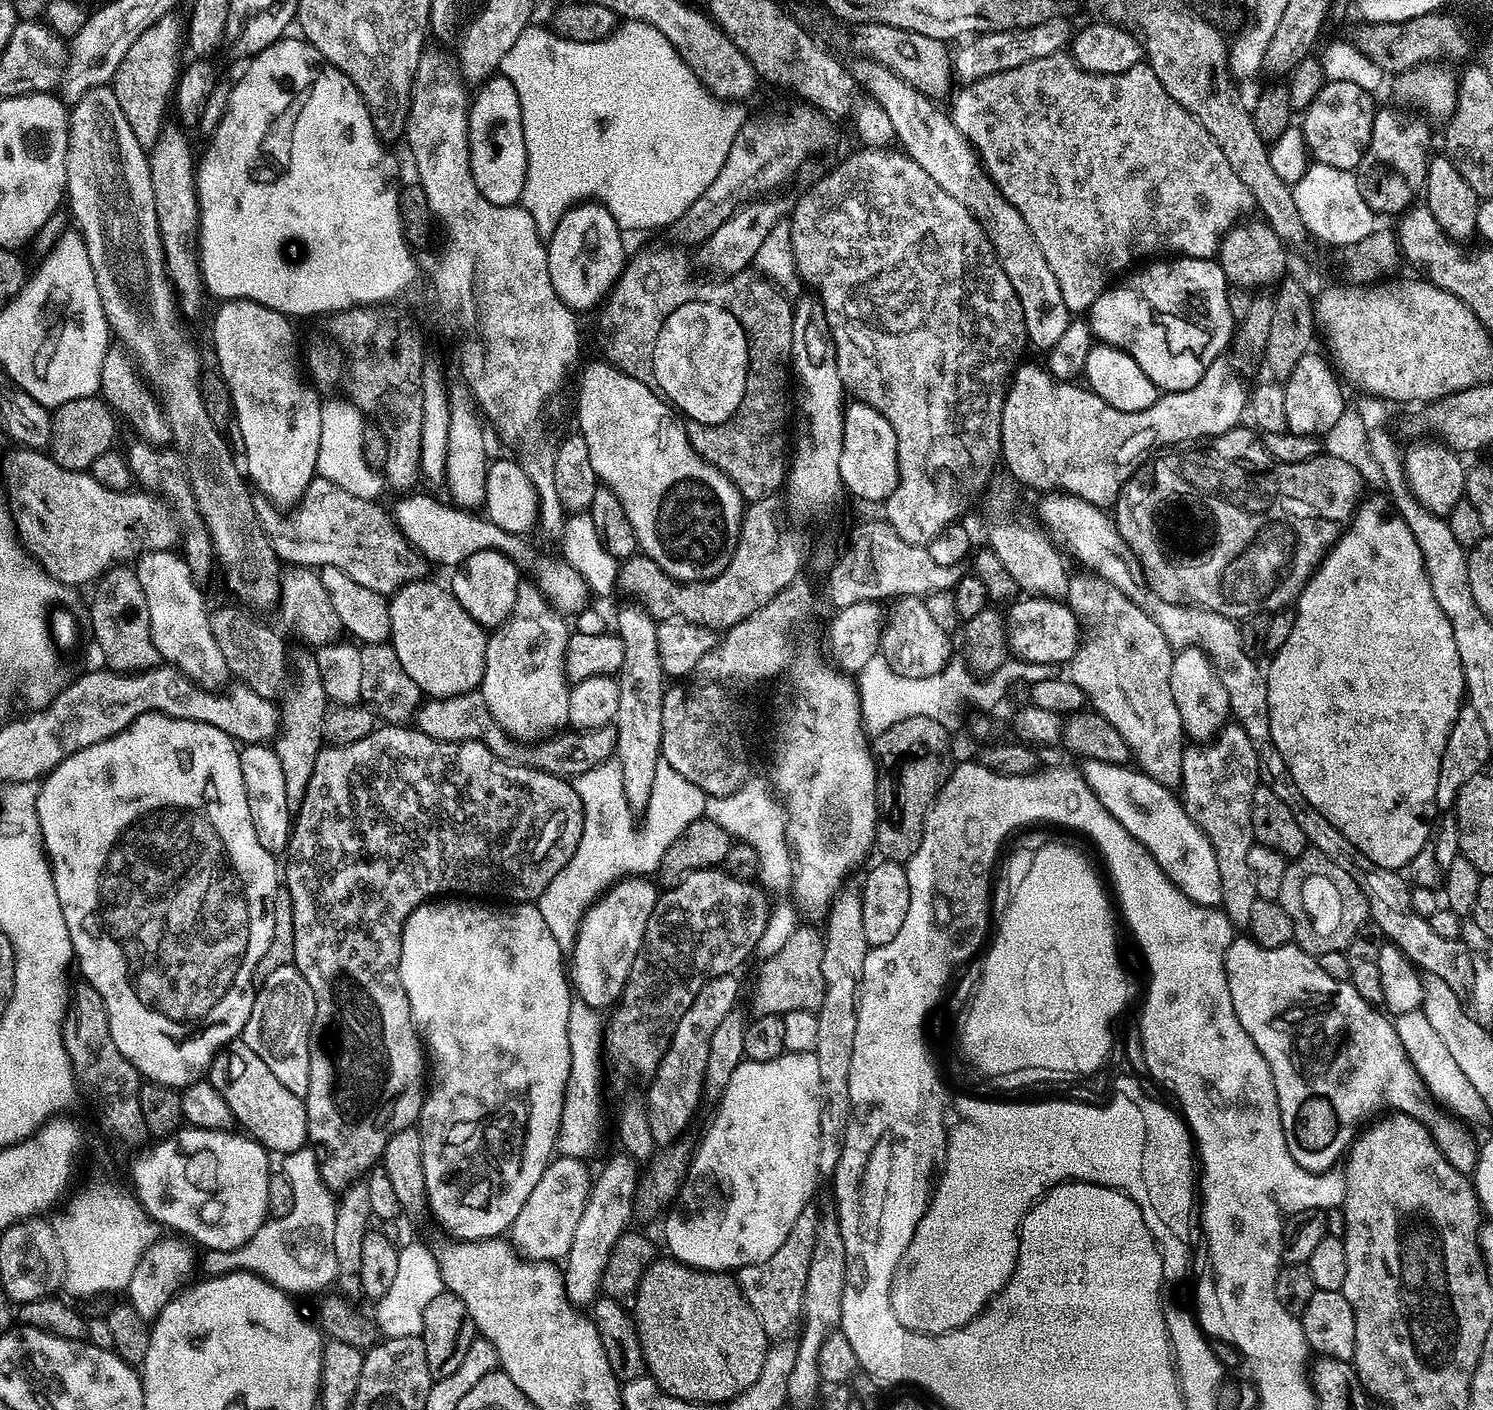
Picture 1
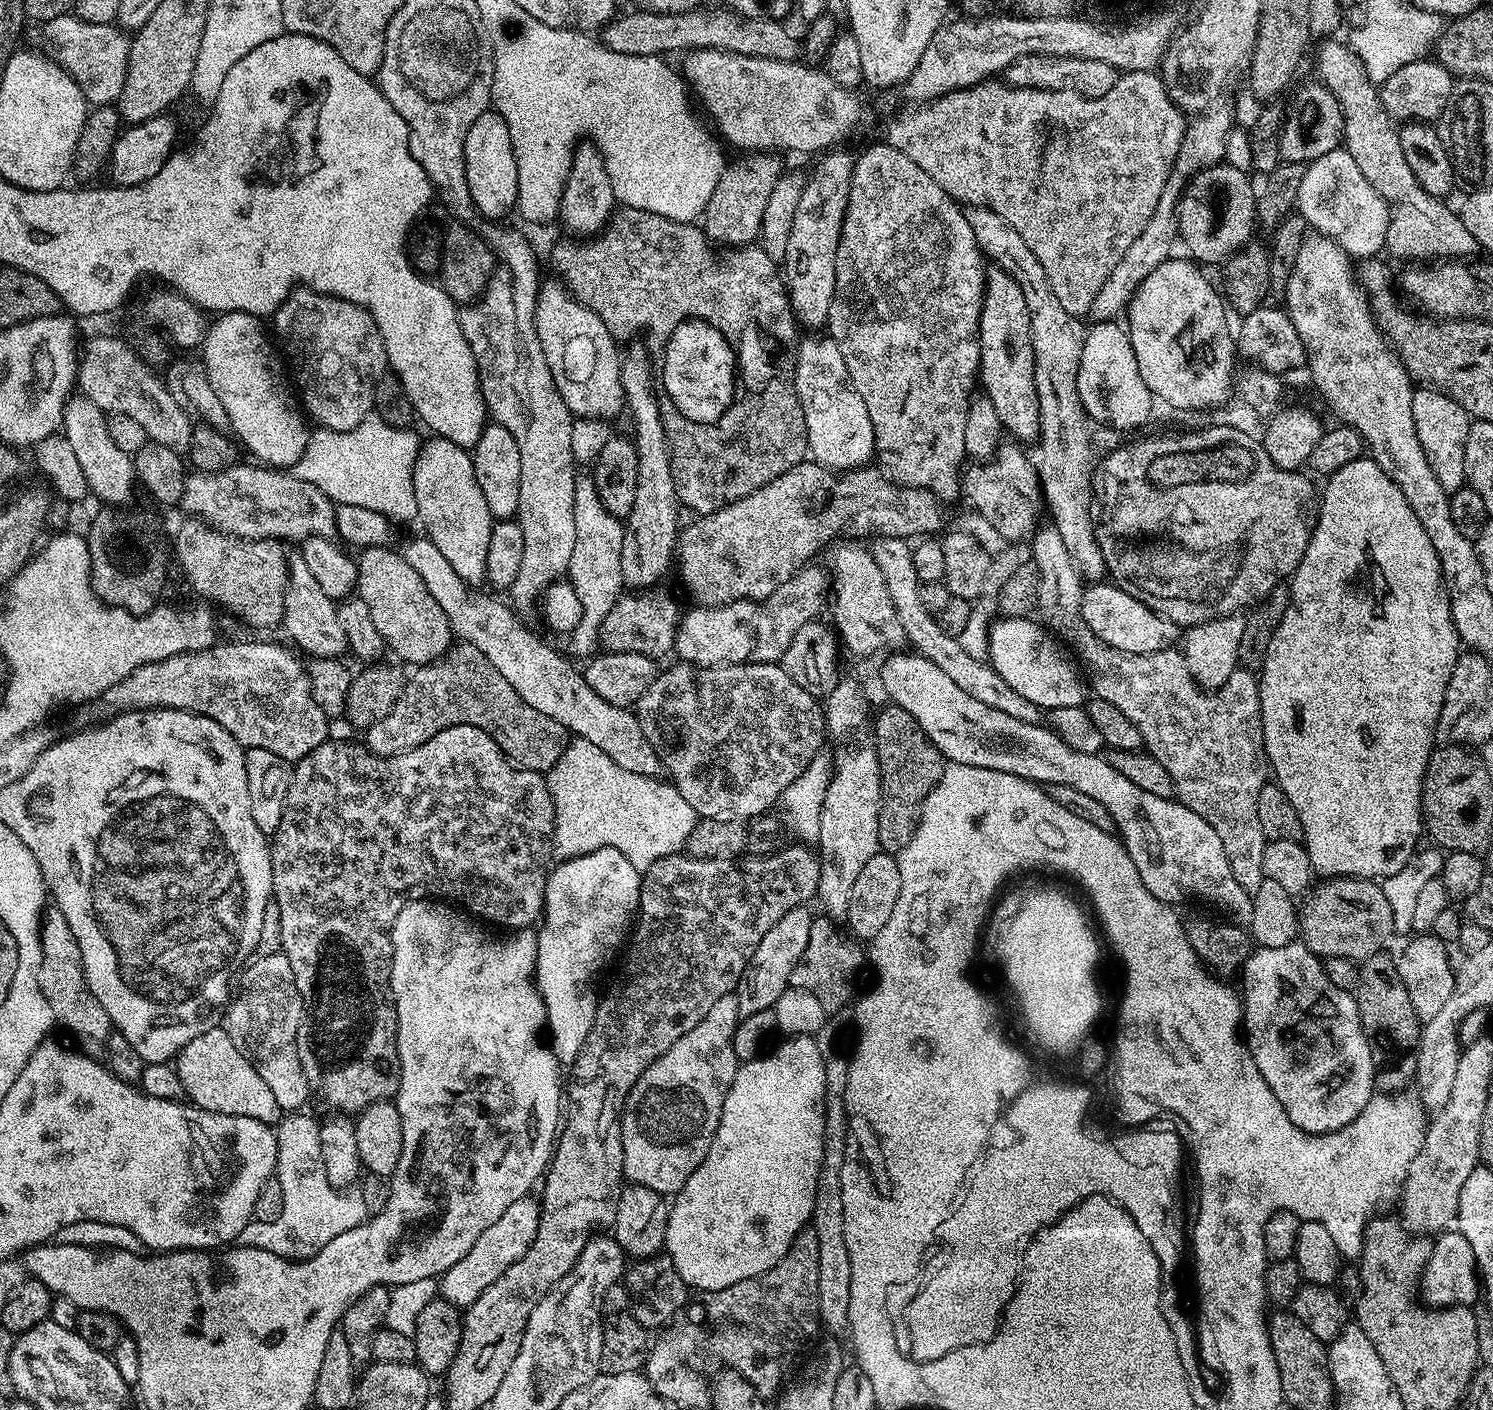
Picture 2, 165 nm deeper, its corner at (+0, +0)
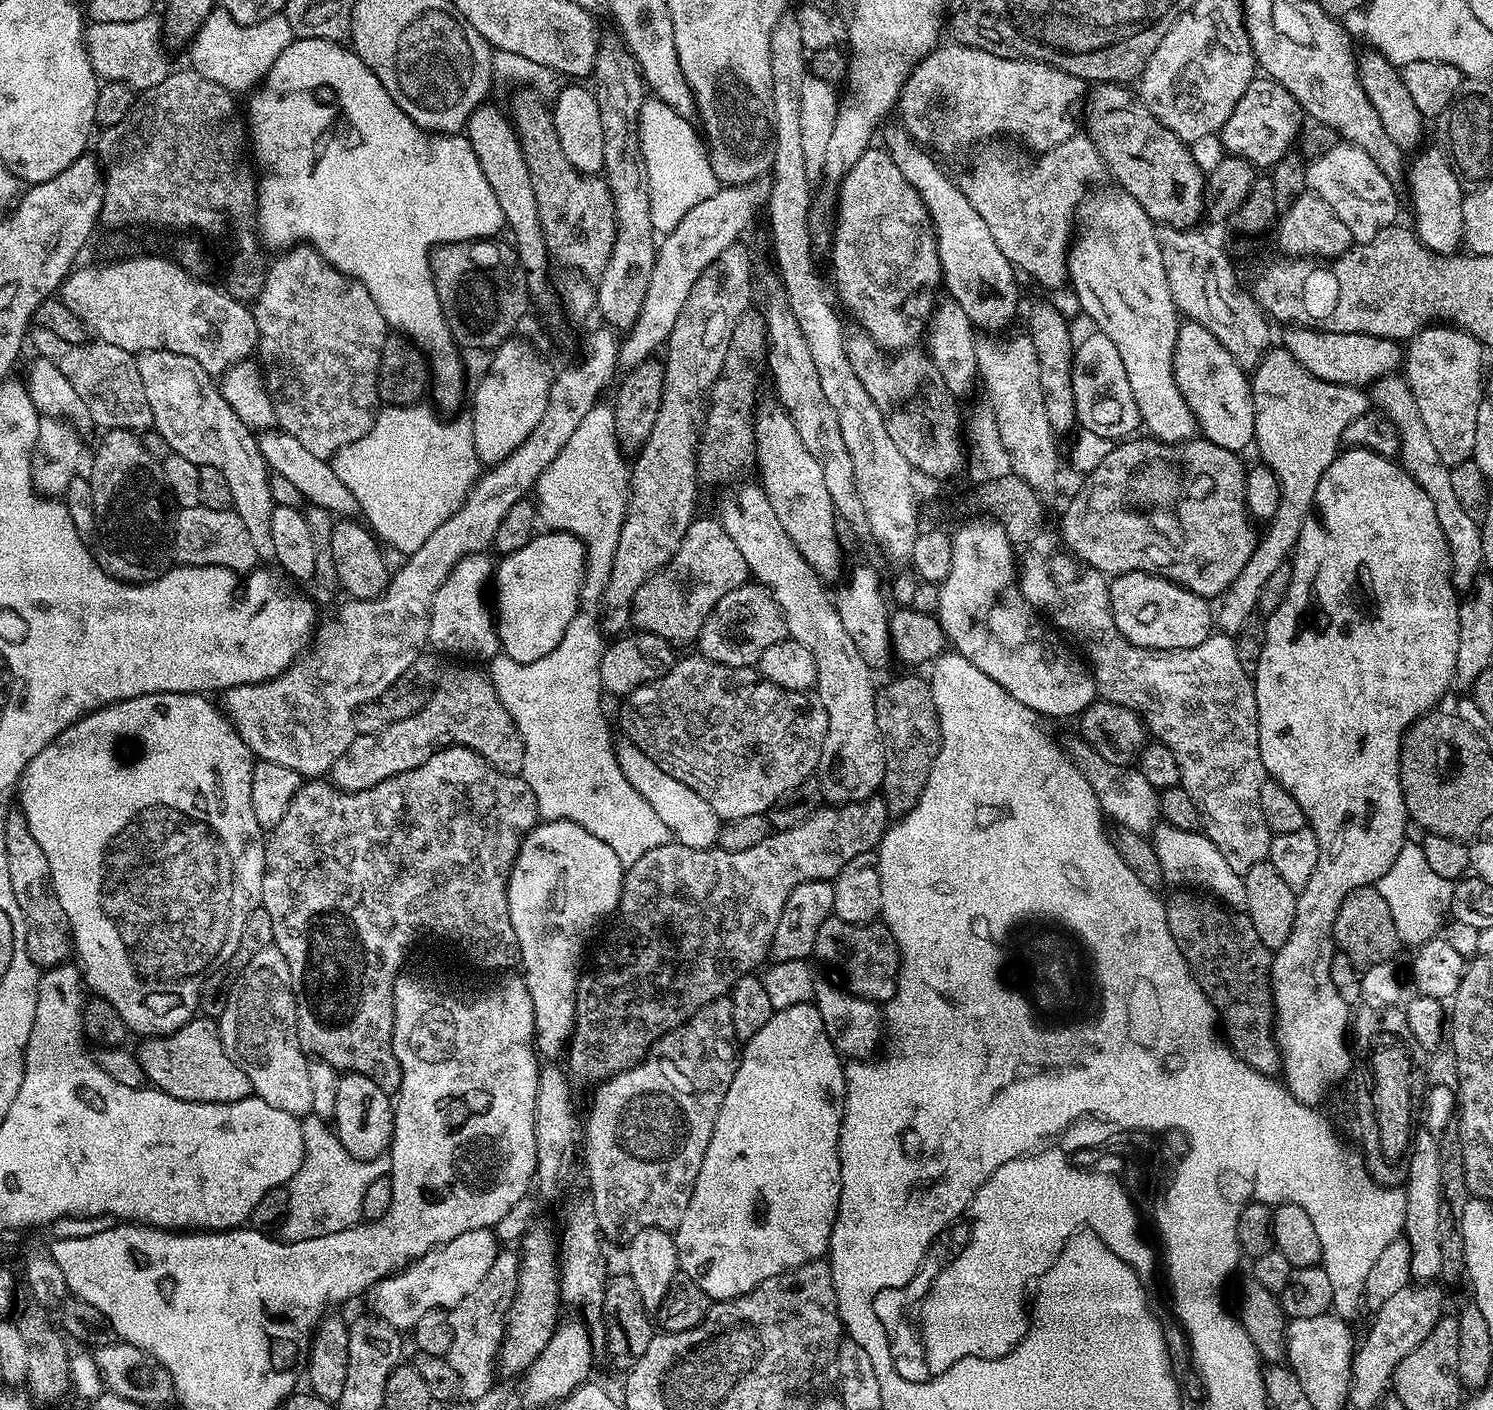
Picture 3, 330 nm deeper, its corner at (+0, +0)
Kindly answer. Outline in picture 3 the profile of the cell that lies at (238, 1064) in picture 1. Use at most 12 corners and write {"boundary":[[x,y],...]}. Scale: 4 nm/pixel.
{"boundary":[[203,1014],[136,1057],[147,1083],[186,1102],[238,1102],[250,1078]]}

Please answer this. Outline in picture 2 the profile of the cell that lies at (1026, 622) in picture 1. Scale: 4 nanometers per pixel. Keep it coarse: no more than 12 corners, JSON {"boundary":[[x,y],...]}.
{"boundary":[[1111,582],[1085,587],[1082,618],[1106,646],[1163,652],[1177,624]]}

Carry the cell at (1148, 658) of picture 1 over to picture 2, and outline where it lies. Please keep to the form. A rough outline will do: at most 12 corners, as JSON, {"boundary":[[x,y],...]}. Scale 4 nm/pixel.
{"boundary":[[964,208],[976,245],[1030,310],[1038,471],[1051,523],[1088,582],[1105,579],[1092,516],[1086,331],[998,214]]}

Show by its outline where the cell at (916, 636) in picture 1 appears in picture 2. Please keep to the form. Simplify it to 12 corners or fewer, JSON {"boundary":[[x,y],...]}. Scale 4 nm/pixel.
{"boundary":[[840,542],[830,612],[854,655],[905,647],[871,551]]}

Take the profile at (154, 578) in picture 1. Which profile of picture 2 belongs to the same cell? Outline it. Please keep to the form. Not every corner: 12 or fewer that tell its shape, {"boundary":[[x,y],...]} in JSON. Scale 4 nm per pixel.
{"boundary":[[76,394],[62,435],[104,506],[137,491],[133,457],[110,436],[105,409]]}

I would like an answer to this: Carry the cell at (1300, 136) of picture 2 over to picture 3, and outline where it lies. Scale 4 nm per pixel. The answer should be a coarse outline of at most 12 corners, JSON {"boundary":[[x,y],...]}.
{"boundary":[[1257,78],[1218,133],[1227,155],[1271,169],[1302,131],[1300,103]]}

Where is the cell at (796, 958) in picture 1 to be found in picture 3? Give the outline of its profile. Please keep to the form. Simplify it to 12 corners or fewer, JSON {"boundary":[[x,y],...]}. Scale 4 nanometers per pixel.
{"boundary":[[822,922],[815,959],[844,968],[847,991],[879,1001],[900,952],[882,922]]}

